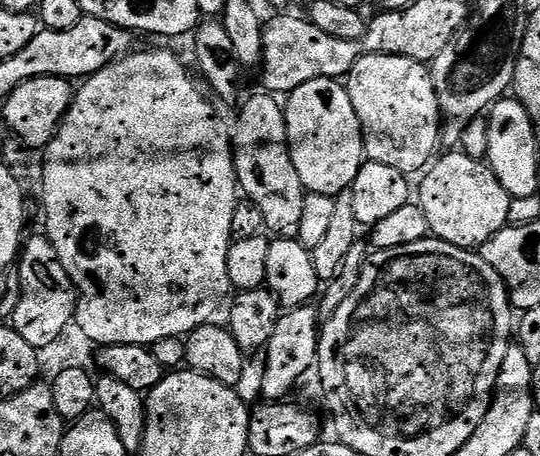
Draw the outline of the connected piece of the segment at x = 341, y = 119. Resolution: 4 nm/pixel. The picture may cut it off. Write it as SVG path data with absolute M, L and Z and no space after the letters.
M332 77L312 79L291 91L284 108L292 163L306 192L333 198L347 192L364 163L366 146L362 144L360 119L356 119L356 107L348 99L345 84Z

